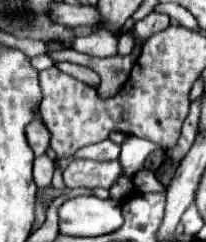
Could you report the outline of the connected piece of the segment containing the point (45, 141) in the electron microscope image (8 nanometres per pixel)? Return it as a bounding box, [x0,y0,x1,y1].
[26,119,50,157]

